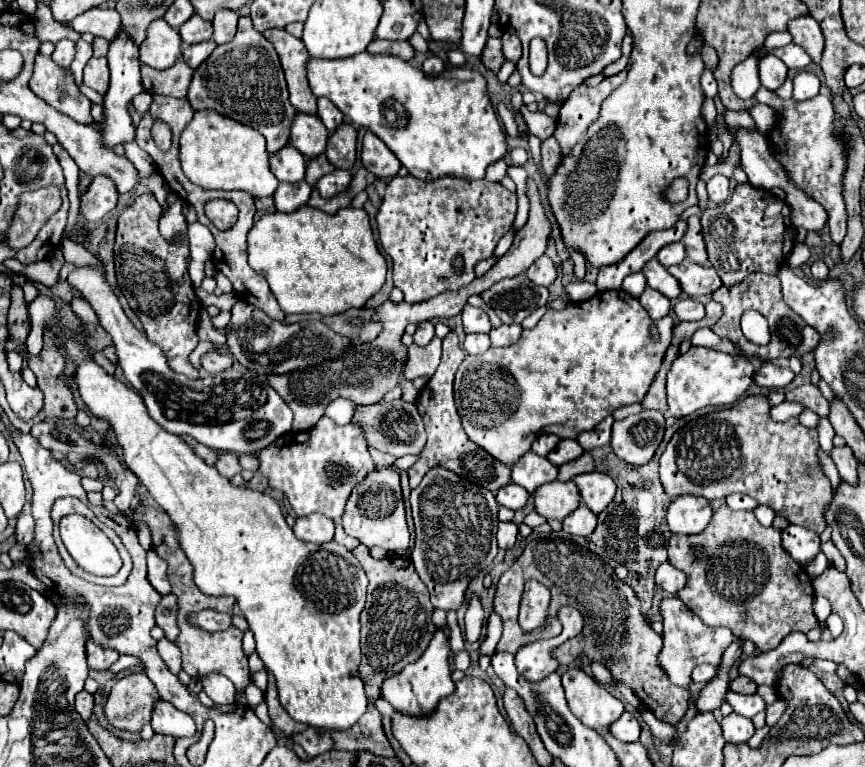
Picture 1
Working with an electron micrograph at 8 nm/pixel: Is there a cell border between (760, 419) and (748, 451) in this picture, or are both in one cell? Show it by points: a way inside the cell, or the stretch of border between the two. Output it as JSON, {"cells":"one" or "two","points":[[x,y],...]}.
{"cells":"one","points":[[757,440]]}

